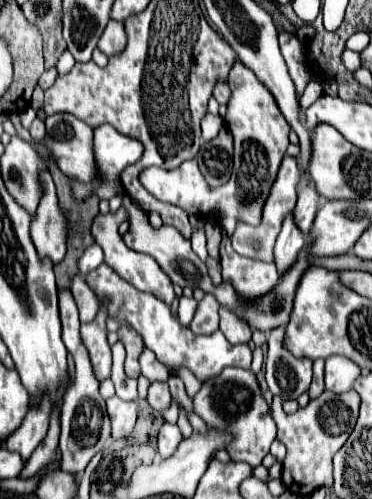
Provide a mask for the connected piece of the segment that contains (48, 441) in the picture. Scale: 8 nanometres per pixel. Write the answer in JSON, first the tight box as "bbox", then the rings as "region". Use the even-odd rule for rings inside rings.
{"bbox":[21,407,59,477],"region":[[[53,407],[49,433],[47,433],[47,437],[41,441],[41,445],[33,451],[33,455],[29,457],[29,461],[27,461],[27,469],[21,473],[21,477],[31,477],[31,475],[37,473],[43,465],[47,465],[47,463],[51,463],[51,461],[55,459],[57,439],[59,439],[59,421],[57,421],[57,409]]]}

